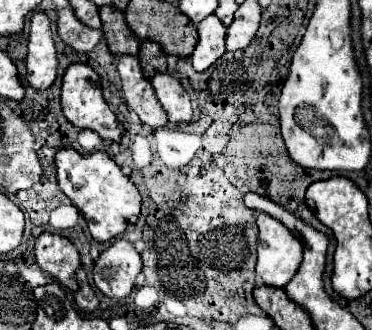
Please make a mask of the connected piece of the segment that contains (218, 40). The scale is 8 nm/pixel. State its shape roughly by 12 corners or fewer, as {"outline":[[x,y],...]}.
{"outline":[[217,16],[197,24],[191,54],[197,72],[225,52],[225,26]]}

